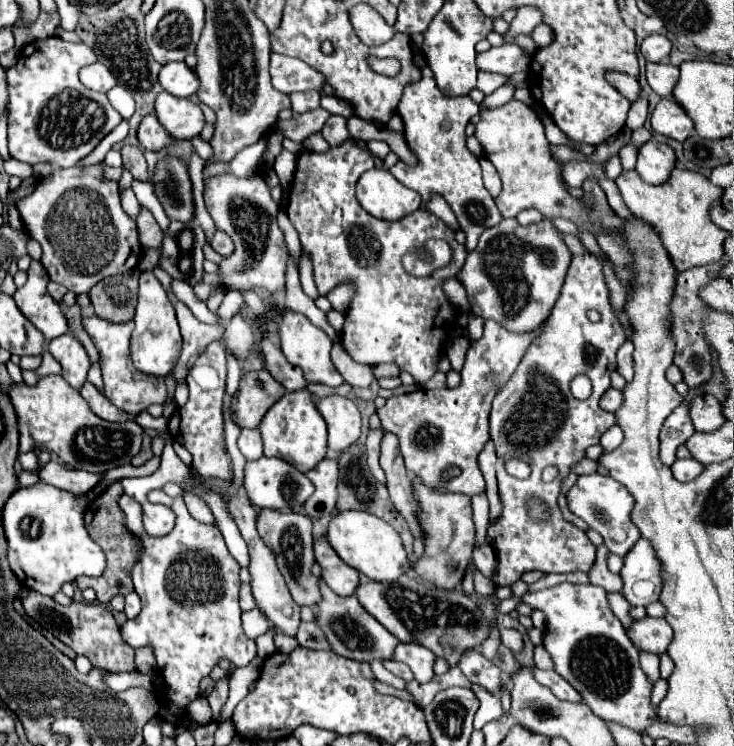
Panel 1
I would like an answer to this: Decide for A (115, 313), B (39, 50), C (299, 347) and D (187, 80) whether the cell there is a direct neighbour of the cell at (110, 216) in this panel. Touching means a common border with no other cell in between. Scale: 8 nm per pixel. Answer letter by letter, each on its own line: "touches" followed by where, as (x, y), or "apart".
A: touches (110, 276)
B: touches (66, 167)
C: apart
D: apart

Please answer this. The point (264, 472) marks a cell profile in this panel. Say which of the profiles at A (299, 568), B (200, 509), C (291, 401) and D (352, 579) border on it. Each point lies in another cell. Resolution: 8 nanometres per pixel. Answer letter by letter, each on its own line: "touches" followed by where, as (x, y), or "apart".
A: touches (281, 510)
B: apart
C: touches (286, 462)
D: apart

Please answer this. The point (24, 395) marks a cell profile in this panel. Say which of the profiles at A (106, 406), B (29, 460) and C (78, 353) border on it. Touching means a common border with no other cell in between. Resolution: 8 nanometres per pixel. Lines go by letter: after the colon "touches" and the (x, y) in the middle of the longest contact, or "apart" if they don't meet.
A: touches (96, 414)
B: touches (28, 451)
C: touches (68, 382)

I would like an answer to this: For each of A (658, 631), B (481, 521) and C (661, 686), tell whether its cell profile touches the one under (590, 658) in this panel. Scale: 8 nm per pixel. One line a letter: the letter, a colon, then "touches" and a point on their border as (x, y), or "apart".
A: touches (632, 641)
B: apart
C: touches (650, 697)

